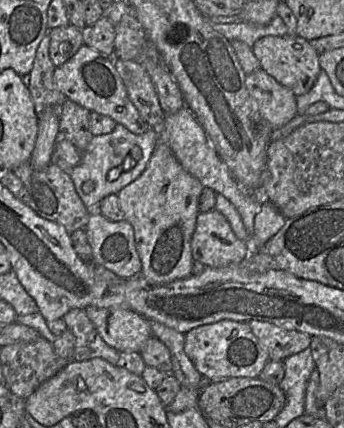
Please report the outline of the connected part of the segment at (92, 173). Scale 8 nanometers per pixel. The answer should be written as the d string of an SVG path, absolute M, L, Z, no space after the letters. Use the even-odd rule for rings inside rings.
M116 124L108 134L92 136L86 149L82 152L80 162L68 171L77 193L85 206L95 210L99 202L110 194L118 194L120 190L136 180L145 170L158 141L158 128L149 128L142 134L133 134L123 125ZM132 147L141 148L142 157L136 161L129 171L123 171L122 163Z

